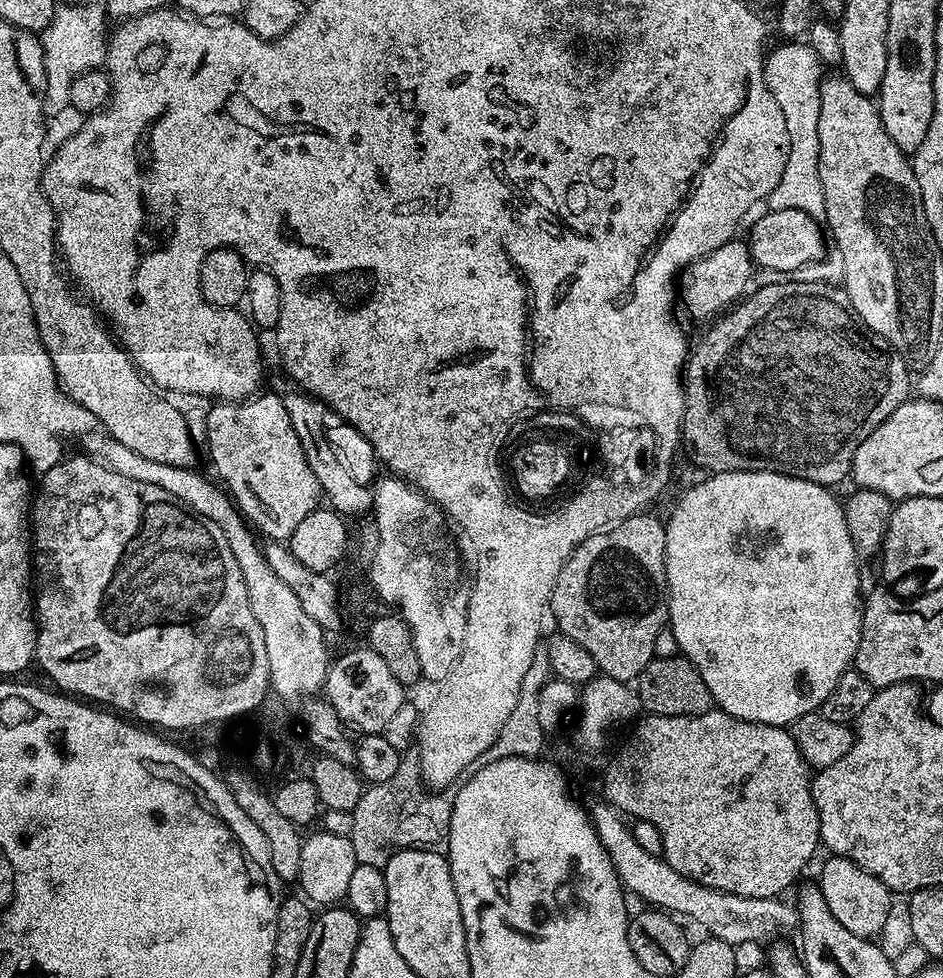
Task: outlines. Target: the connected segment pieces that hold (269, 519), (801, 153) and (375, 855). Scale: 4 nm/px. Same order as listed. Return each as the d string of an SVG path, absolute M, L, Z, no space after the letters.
M257 394L247 400L216 402L211 406L204 428L208 431L208 456L220 475L219 483L236 501L237 508L257 533L265 532L268 540L291 541L300 523L315 508L321 507L322 493L318 478L314 478L314 470L310 470L310 462L306 462L302 442L298 442L298 434L294 434L294 426L290 426L290 414L286 414L283 399L279 395Z
M805 47L804 72L792 56L784 52L769 51L764 57L764 81L774 94L774 102L782 106L782 118L786 118L786 134L790 134L790 158L786 158L786 170L782 170L782 182L774 186L766 204L769 209L793 208L813 214L823 209L822 183L819 182L818 114L822 65L818 54Z
M401 755L400 765L398 770L394 770L394 775L386 778L386 782L365 787L358 806L351 812L354 818L354 830L350 839L357 861L383 868L388 863L390 855L390 848L384 844L391 842L392 828L396 832L405 832L406 835L412 836L416 832L416 820L432 828L428 832L430 839L443 841L450 826L452 799L447 791L430 791L420 772L419 756Z

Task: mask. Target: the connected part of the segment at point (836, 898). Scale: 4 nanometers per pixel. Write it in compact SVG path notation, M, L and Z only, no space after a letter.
M829 855L828 861L820 868L818 883L822 890L822 898L826 898L826 906L830 906L830 914L850 930L855 936L879 937L879 932L888 924L888 915L892 912L893 893L874 874L866 874L862 866L850 862L841 856Z

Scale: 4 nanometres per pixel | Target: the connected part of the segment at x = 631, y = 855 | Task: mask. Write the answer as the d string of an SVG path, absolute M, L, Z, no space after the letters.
M601 802L594 805L590 808L590 819L606 854L610 854L610 862L621 885L631 895L633 892L638 899L645 900L648 903L645 905L675 914L677 917L685 916L686 919L701 924L708 936L717 936L722 942L730 942L733 946L756 944L759 940L772 942L777 938L787 937L784 936L787 932L797 931L796 909L791 903L783 904L785 901L780 898L746 898L714 890L710 886L702 886L678 874L678 870L671 868L667 860L654 854L646 854L646 850L642 850L642 846L634 842L631 827L627 823L624 825L625 817L611 804Z

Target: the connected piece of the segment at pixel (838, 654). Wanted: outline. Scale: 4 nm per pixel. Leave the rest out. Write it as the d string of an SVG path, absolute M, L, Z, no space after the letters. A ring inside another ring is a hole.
M717 472L703 477L705 480L701 484L696 484L680 501L676 504L676 509L672 512L672 517L666 520L664 533L666 534L666 578L668 579L668 622L667 627L674 630L674 638L678 638L678 646L681 653L694 665L698 674L702 674L702 682L706 682L706 690L710 690L712 703L719 711L730 714L739 720L746 722L758 722L759 724L773 724L779 728L790 726L798 718L806 714L817 711L826 702L826 697L830 690L834 690L838 678L853 667L860 641L860 613L862 611L862 591L860 592L860 572L862 566L856 561L856 551L854 542L850 542L850 530L846 530L846 518L844 517L843 503L831 496L829 489L822 484L806 482L802 478L794 478L786 474L777 472Z

